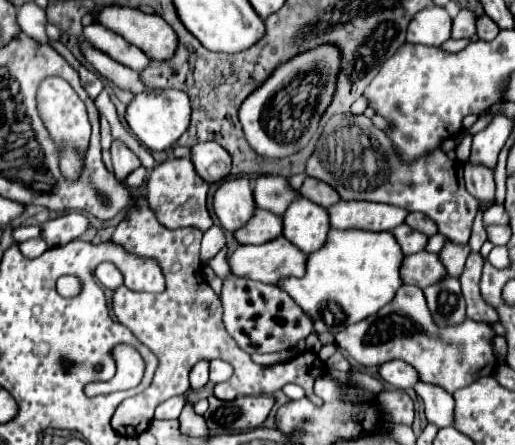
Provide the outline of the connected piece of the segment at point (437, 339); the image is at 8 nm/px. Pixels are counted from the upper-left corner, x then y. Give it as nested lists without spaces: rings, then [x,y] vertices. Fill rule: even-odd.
[[[402,285],[394,299],[376,315],[348,325],[344,331],[336,333],[336,345],[346,349],[348,355],[364,367],[378,367],[386,361],[402,359],[418,371],[424,383],[432,383],[446,389],[448,393],[454,393],[456,389],[468,387],[478,377],[486,375],[486,365],[488,375],[494,373],[496,357],[490,345],[492,337],[494,331],[490,325],[472,319],[466,319],[460,323],[460,327],[444,327],[444,331],[440,331],[440,327],[432,323],[422,289]]]

